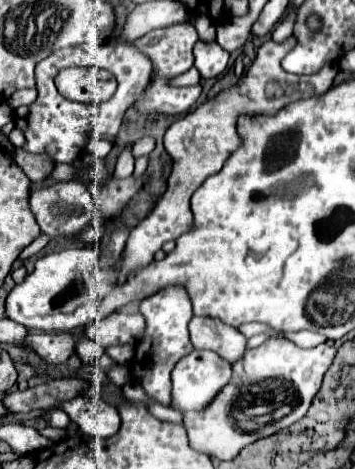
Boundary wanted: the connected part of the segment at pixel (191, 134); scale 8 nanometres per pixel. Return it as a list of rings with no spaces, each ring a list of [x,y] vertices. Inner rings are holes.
[[[289,36],[283,42],[265,42],[245,76],[231,88],[221,90],[217,96],[205,100],[199,104],[195,110],[187,112],[179,120],[175,120],[169,130],[165,132],[163,144],[165,150],[173,158],[173,172],[167,180],[167,190],[163,198],[157,202],[153,212],[141,220],[129,234],[127,240],[127,258],[121,264],[123,272],[131,272],[135,268],[147,266],[153,262],[153,254],[161,250],[163,242],[167,240],[177,240],[179,234],[187,232],[193,228],[193,214],[189,208],[189,198],[193,192],[211,176],[217,174],[225,160],[231,156],[233,150],[239,148],[241,138],[237,134],[237,118],[239,114],[275,114],[279,112],[285,104],[295,102],[299,98],[311,98],[327,92],[339,72],[337,64],[327,64],[327,68],[321,68],[319,72],[311,76],[293,76],[285,74],[281,68],[281,60],[291,48],[295,46],[295,36]]]

